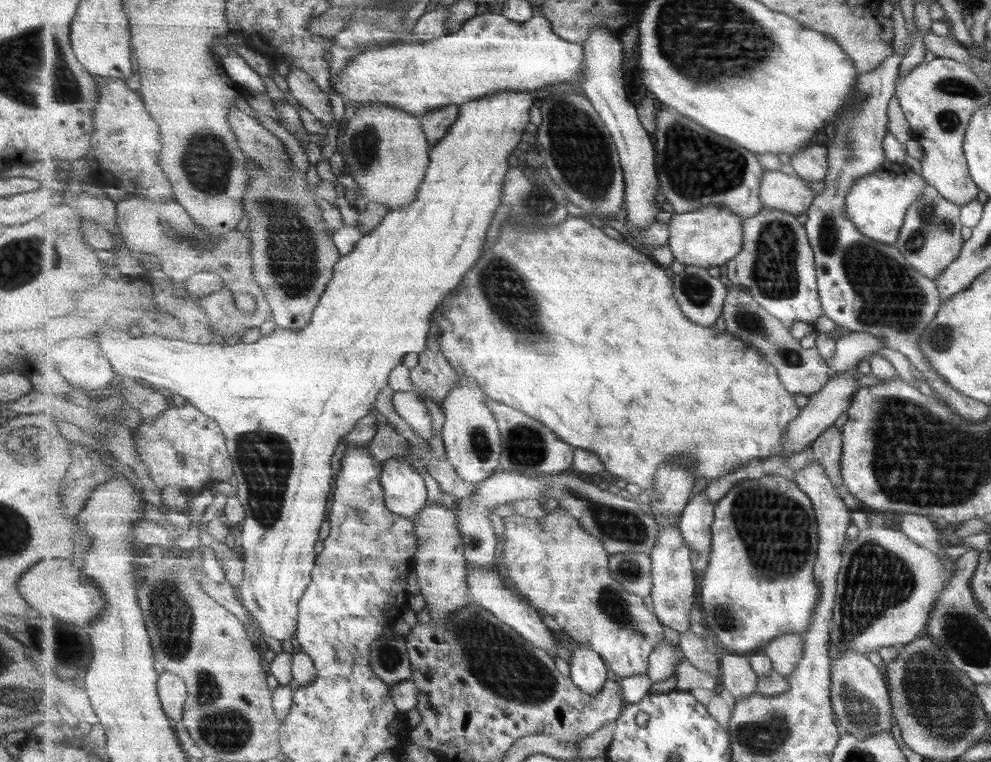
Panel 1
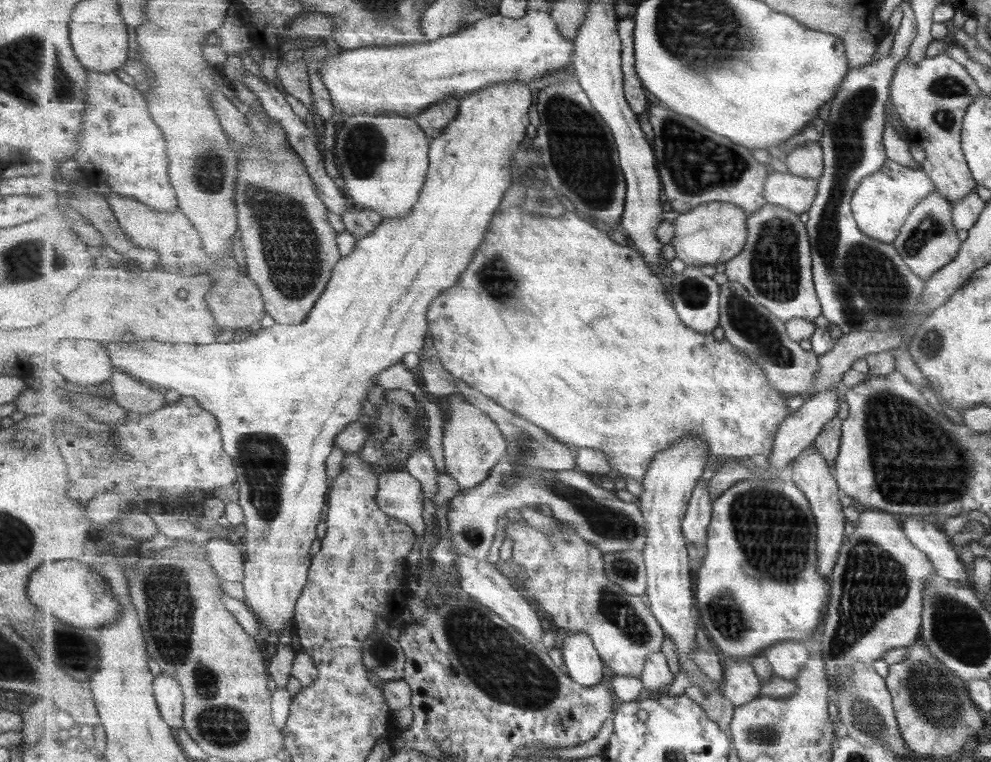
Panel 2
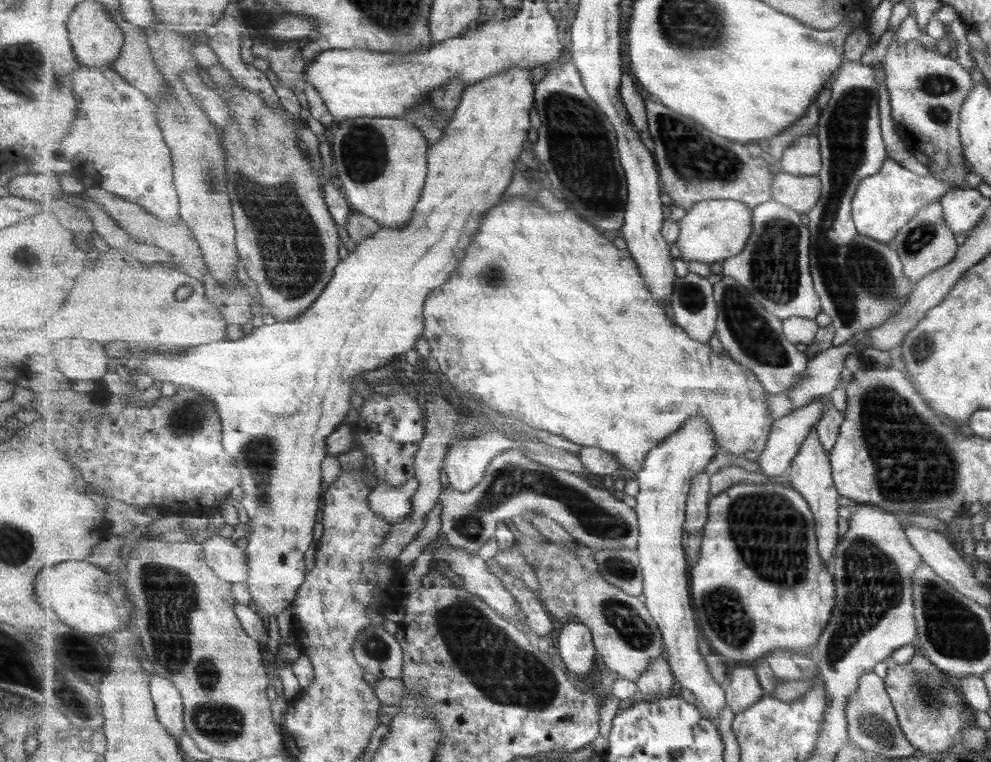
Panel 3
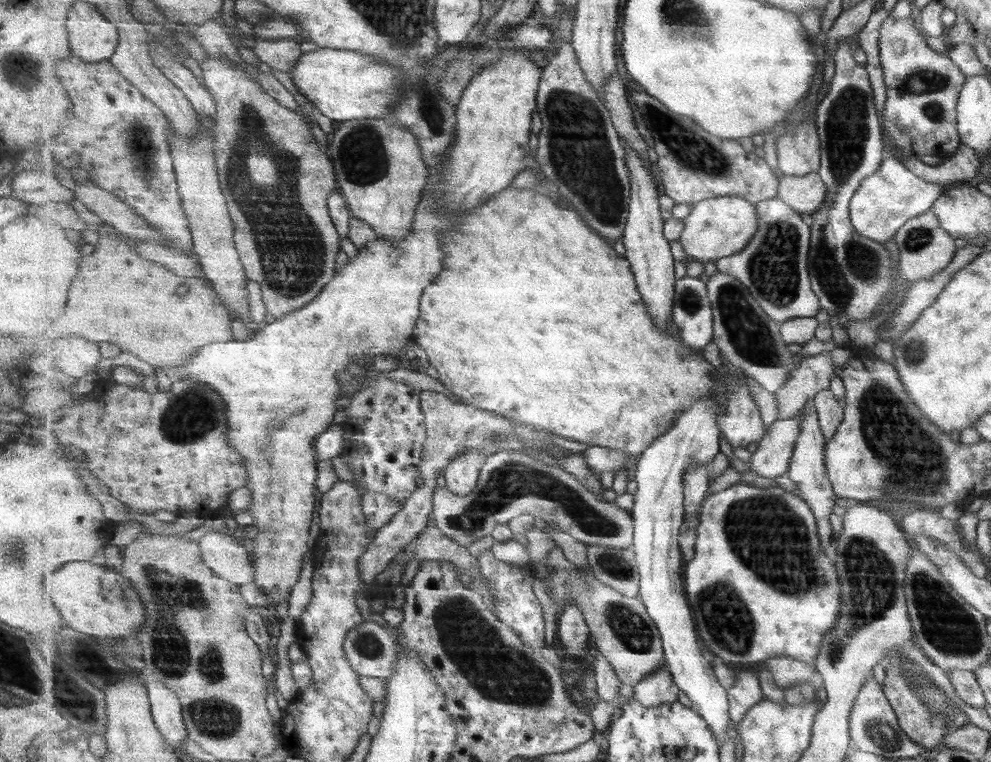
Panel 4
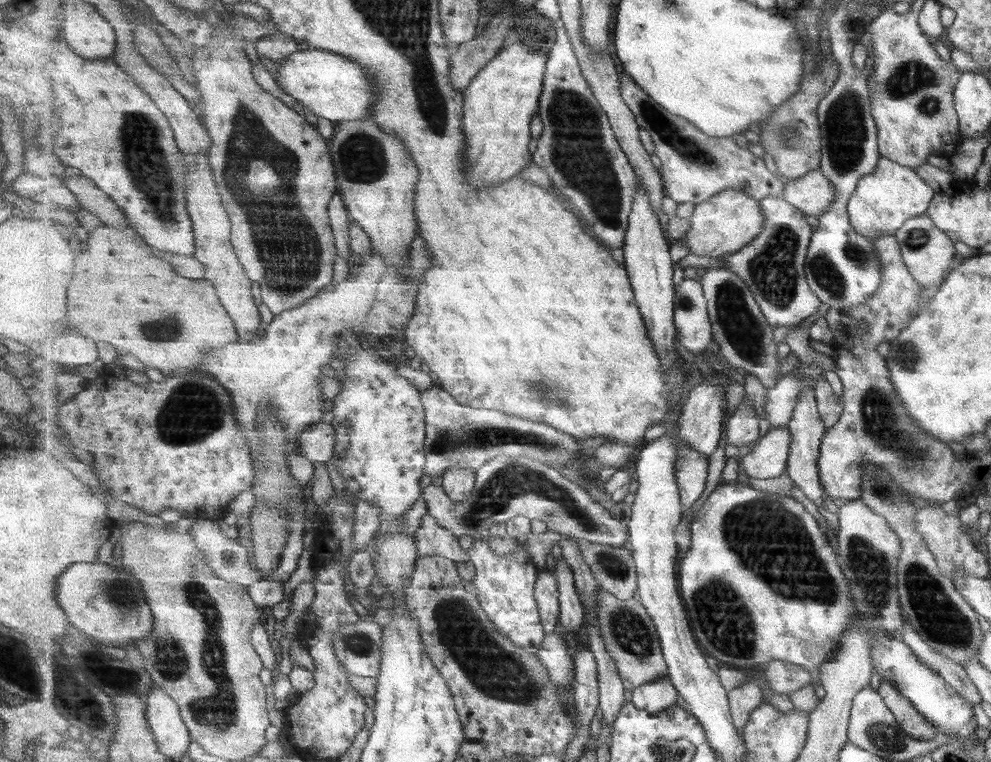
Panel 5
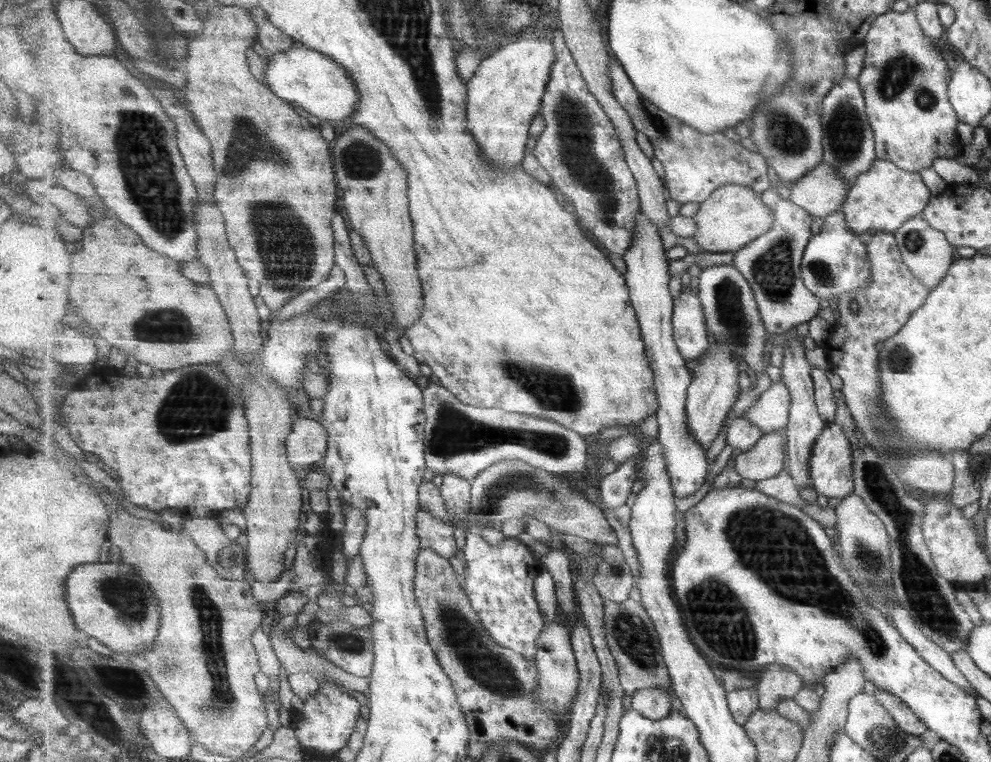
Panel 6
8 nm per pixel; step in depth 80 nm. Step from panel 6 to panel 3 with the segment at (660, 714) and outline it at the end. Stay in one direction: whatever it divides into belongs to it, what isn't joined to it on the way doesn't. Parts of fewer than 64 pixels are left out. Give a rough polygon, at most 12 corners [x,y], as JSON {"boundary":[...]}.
{"boundary":[[653,657],[636,682],[641,696],[673,697],[676,676],[667,659]]}

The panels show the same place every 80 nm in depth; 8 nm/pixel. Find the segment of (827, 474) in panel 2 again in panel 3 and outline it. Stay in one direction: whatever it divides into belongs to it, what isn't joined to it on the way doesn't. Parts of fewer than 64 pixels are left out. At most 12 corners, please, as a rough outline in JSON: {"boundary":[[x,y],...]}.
{"boundary":[[817,426],[793,460],[790,485],[816,516],[827,565],[837,544],[837,492]]}

